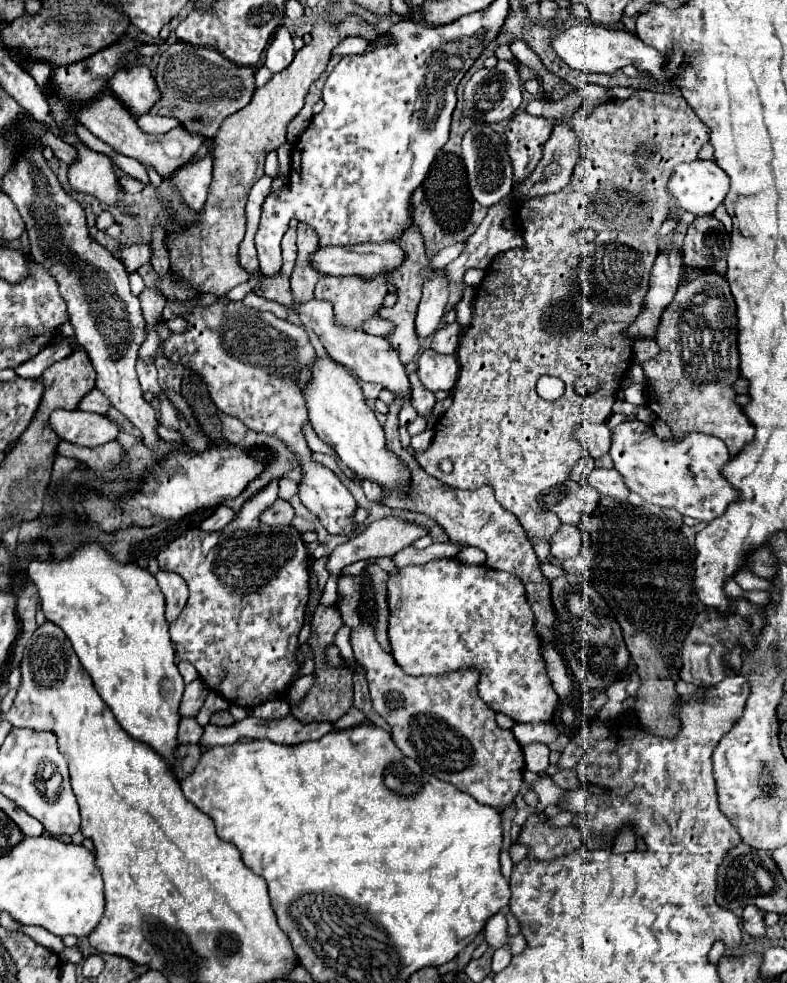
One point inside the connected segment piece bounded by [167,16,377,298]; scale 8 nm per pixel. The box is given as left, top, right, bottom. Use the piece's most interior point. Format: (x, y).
(205, 253)

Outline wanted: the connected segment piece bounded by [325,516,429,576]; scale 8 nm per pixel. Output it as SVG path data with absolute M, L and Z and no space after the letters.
M387 516L387 518L379 518L373 520L359 536L349 538L345 544L339 544L327 558L325 570L331 576L339 576L343 572L345 566L359 562L359 560L369 560L369 558L383 558L383 556L393 556L399 550L403 550L405 546L411 546L415 540L419 540L421 536L425 536L429 530L417 522L409 522L403 518L395 518L395 516Z

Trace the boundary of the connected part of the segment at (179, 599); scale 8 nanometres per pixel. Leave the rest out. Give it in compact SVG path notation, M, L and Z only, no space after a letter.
M159 570L155 574L155 578L165 596L165 618L167 618L167 622L173 622L173 620L177 620L177 616L181 614L181 608L187 602L187 596L189 596L187 584L175 572L165 572L165 570Z

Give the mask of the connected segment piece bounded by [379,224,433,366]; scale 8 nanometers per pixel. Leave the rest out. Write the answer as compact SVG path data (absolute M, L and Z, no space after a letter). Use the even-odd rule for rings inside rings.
M409 224L409 228L405 230L405 236L401 236L401 240L397 240L397 242L401 244L401 248L405 248L405 264L401 268L397 268L397 272L393 272L393 276L389 276L389 282L397 288L399 300L393 308L381 308L379 318L389 320L393 324L395 330L391 334L387 334L385 338L389 340L389 344L393 344L393 348L397 348L401 364L407 366L419 352L419 338L417 338L417 332L415 332L415 312L417 312L417 306L419 306L419 300L421 300L423 282L433 274L433 270L427 268L429 258L425 256L425 244L423 244L423 238L417 232L415 224Z

